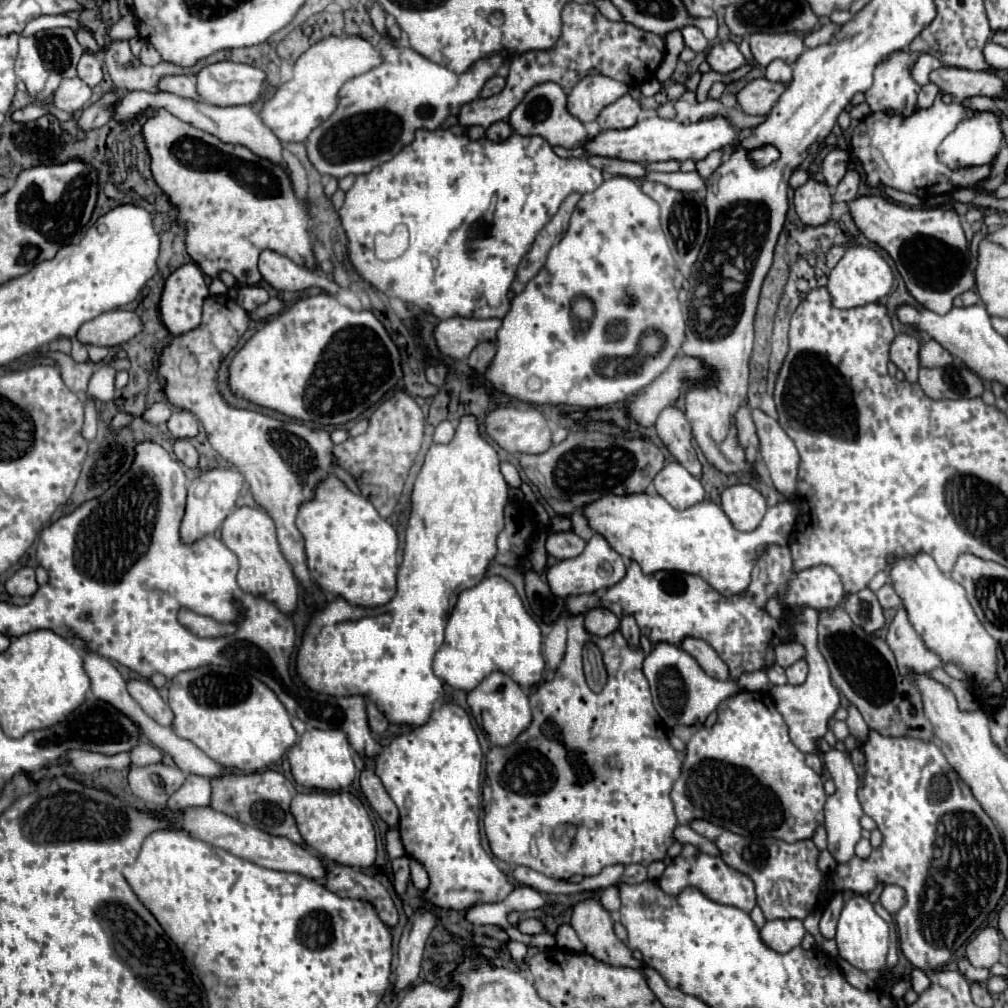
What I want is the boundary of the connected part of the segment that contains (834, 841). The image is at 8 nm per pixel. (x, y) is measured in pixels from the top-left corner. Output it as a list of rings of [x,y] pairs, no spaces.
[[[829,750],[821,754],[825,768],[829,770],[831,778],[835,780],[835,794],[827,796],[825,802],[825,830],[829,836],[829,846],[827,850],[831,852],[831,856],[837,860],[837,864],[845,864],[853,858],[855,854],[855,844],[861,840],[861,826],[859,826],[859,818],[863,816],[861,804],[857,800],[857,772],[855,766],[851,762],[851,756],[847,752],[837,752],[837,750]]]

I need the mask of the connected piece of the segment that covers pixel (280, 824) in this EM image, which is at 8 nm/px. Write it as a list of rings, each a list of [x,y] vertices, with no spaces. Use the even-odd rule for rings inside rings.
[[[263,770],[263,772],[255,772],[255,774],[233,774],[233,776],[223,776],[217,780],[211,780],[211,784],[213,784],[213,804],[211,804],[213,810],[233,816],[233,818],[241,820],[243,824],[261,828],[269,834],[285,836],[285,838],[293,840],[295,844],[303,844],[295,818],[289,812],[291,798],[297,794],[297,790],[283,774],[279,774],[275,770]]]

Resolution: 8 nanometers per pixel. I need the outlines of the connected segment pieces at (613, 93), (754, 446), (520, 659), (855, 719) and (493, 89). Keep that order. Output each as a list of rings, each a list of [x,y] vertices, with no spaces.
[[[585,76],[569,94],[567,108],[581,122],[593,122],[601,110],[629,92],[629,86],[609,76]]]
[[[741,406],[735,414],[737,418],[737,430],[739,430],[739,442],[745,448],[751,462],[755,462],[757,450],[759,450],[759,438],[755,434],[755,424],[751,418],[751,410],[747,406]]]
[[[501,576],[485,578],[477,586],[461,592],[457,606],[451,612],[449,624],[445,628],[445,642],[437,650],[435,660],[433,660],[433,672],[441,680],[445,680],[453,688],[467,690],[467,692],[471,692],[485,676],[489,676],[495,670],[505,672],[507,676],[517,680],[517,684],[527,686],[527,688],[541,682],[543,670],[545,670],[545,660],[541,656],[541,628],[525,610],[523,600],[519,598],[517,590]]]
[[[849,706],[849,708],[847,708],[847,712],[849,712],[849,718],[847,718],[847,726],[849,726],[849,732],[851,732],[855,738],[859,738],[861,742],[865,742],[865,740],[867,740],[867,732],[869,732],[869,726],[865,724],[863,716],[857,712],[857,708],[855,708],[855,706]]]
[[[493,76],[491,80],[487,80],[487,84],[481,90],[481,98],[489,98],[497,92],[501,92],[501,88],[505,88],[505,78],[503,76]]]

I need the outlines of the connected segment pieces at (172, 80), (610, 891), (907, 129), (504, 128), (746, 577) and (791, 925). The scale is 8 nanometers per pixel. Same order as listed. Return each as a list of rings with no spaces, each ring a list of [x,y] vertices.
[[[163,76],[163,78],[159,78],[157,88],[173,92],[177,96],[199,100],[197,90],[195,90],[195,76]]]
[[[617,886],[605,888],[603,894],[601,894],[601,898],[599,898],[599,902],[601,902],[601,906],[603,906],[605,910],[609,910],[609,912],[619,910],[619,908],[621,908],[621,902],[619,902],[619,890],[617,890]]]
[[[939,91],[935,102],[927,110],[915,110],[911,116],[897,116],[897,114],[885,114],[885,112],[873,112],[867,118],[863,118],[851,138],[851,158],[859,160],[867,182],[871,186],[891,186],[901,192],[917,194],[919,198],[927,196],[939,196],[949,194],[959,188],[977,188],[979,182],[987,180],[991,176],[993,164],[983,166],[967,166],[967,168],[947,168],[937,158],[937,146],[943,142],[947,134],[951,134],[959,122],[969,120],[975,116],[975,108],[963,106],[961,102],[945,104],[941,100],[943,93]]]
[[[499,120],[499,122],[493,122],[493,124],[487,128],[485,136],[489,136],[489,140],[505,140],[511,132],[513,132],[513,130],[511,130],[509,122]]]
[[[643,492],[629,496],[603,496],[597,504],[585,508],[585,516],[589,526],[595,532],[601,532],[615,552],[627,560],[635,560],[645,574],[659,570],[695,574],[723,596],[745,592],[759,556],[771,544],[787,546],[797,524],[797,510],[791,502],[779,502],[769,508],[757,530],[741,532],[731,524],[721,506],[713,502],[705,500],[681,512],[669,506],[659,494],[649,496]]]
[[[771,920],[761,928],[761,938],[769,948],[777,952],[789,952],[799,946],[805,936],[805,926],[801,920]]]

